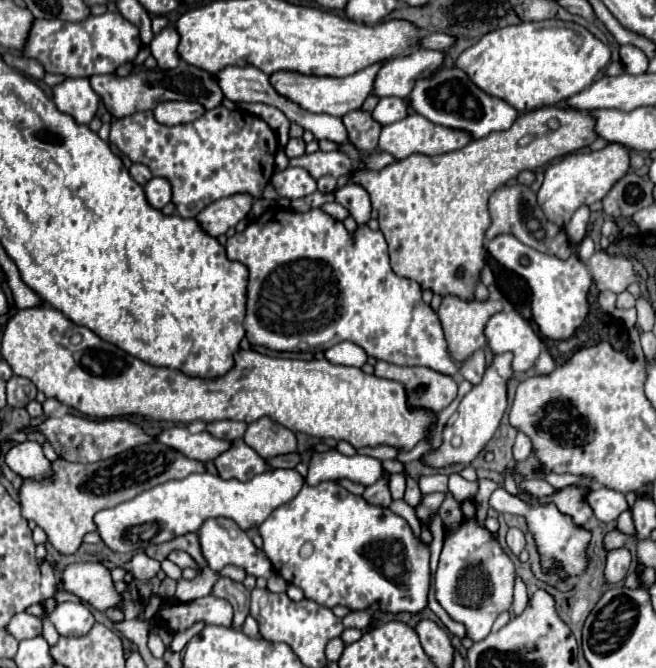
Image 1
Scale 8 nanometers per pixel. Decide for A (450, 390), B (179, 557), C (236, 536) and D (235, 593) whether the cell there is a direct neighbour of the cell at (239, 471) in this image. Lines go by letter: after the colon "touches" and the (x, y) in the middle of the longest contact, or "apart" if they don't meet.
A: apart
B: apart
C: apart
D: apart

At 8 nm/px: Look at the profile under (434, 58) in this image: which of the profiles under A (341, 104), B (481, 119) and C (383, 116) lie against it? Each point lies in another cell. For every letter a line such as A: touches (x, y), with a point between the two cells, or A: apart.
A: touches (375, 77)
B: touches (421, 79)
C: touches (395, 96)

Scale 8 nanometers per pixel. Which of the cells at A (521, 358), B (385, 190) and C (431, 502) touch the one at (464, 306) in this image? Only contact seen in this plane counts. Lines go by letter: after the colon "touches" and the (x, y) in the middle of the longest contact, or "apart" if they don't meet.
A: touches (487, 323)
B: touches (458, 295)
C: apart

